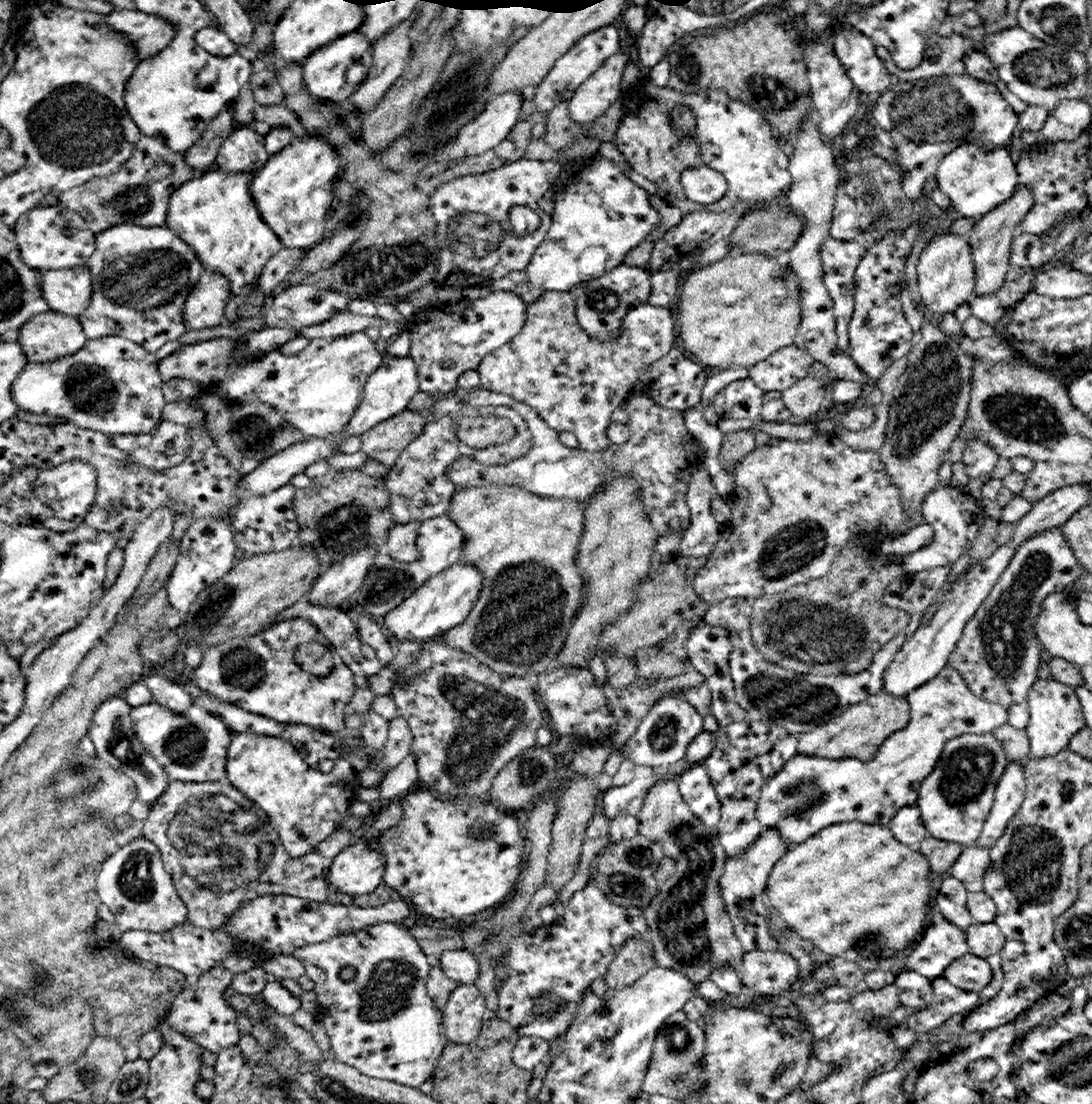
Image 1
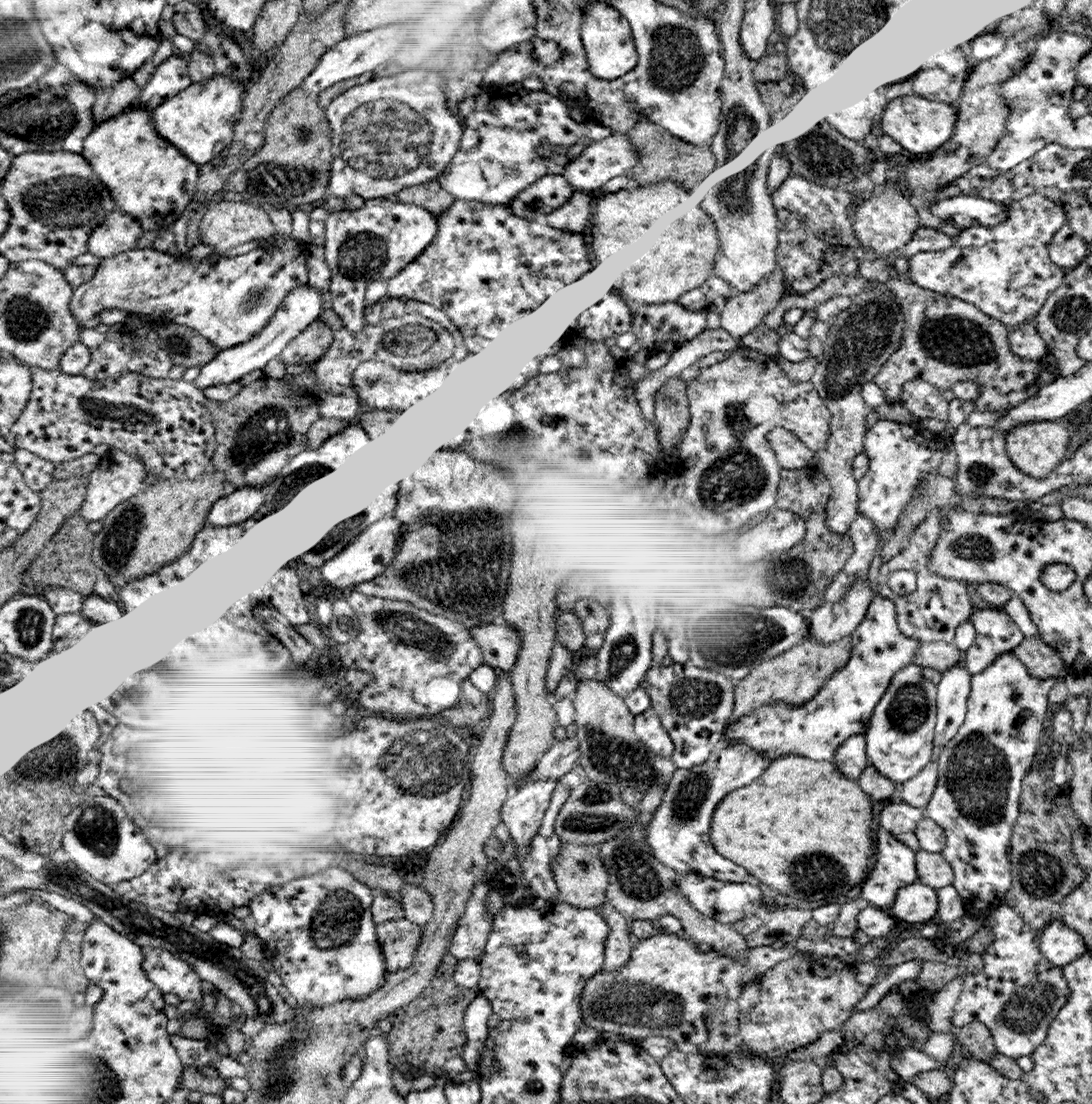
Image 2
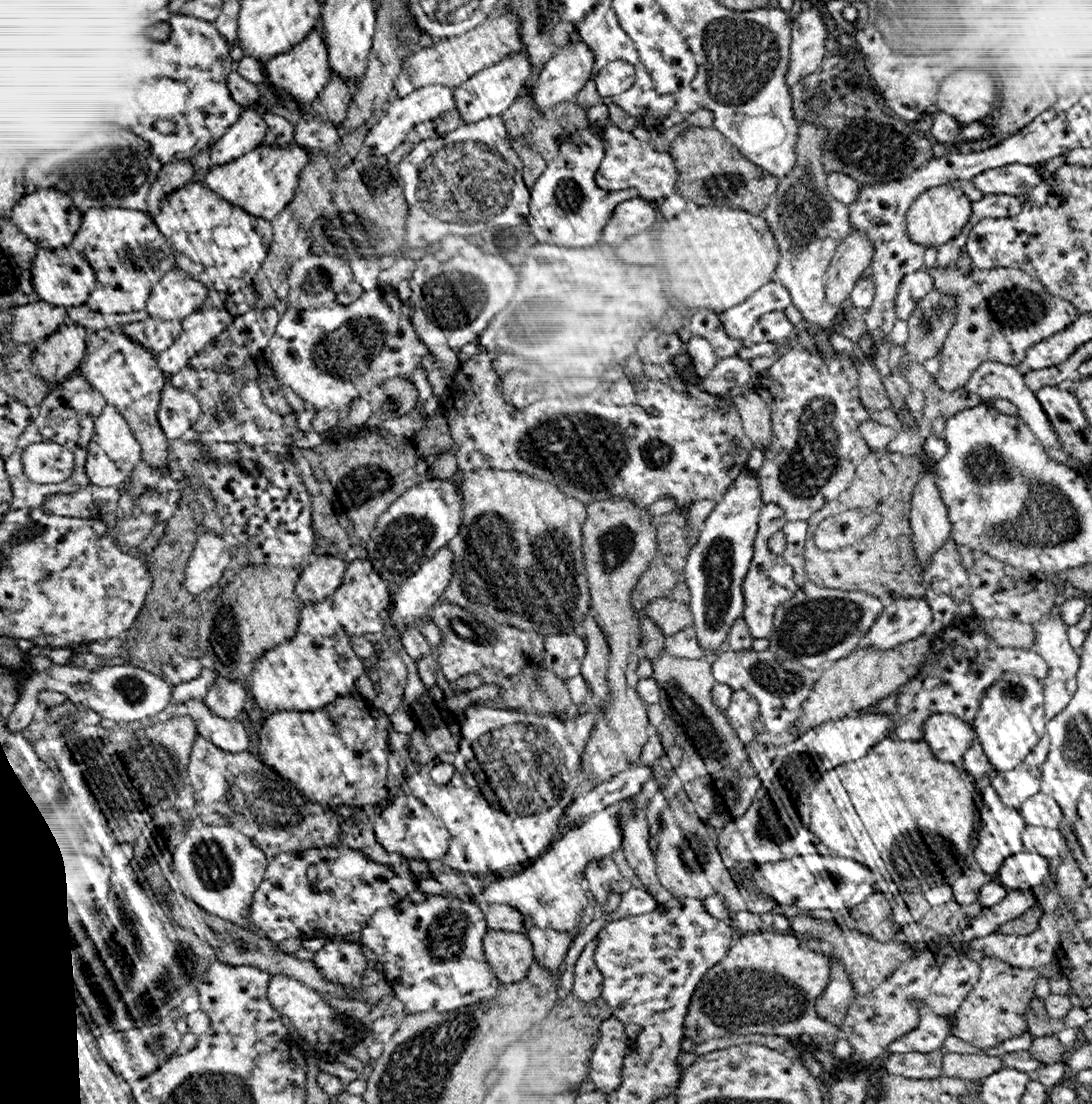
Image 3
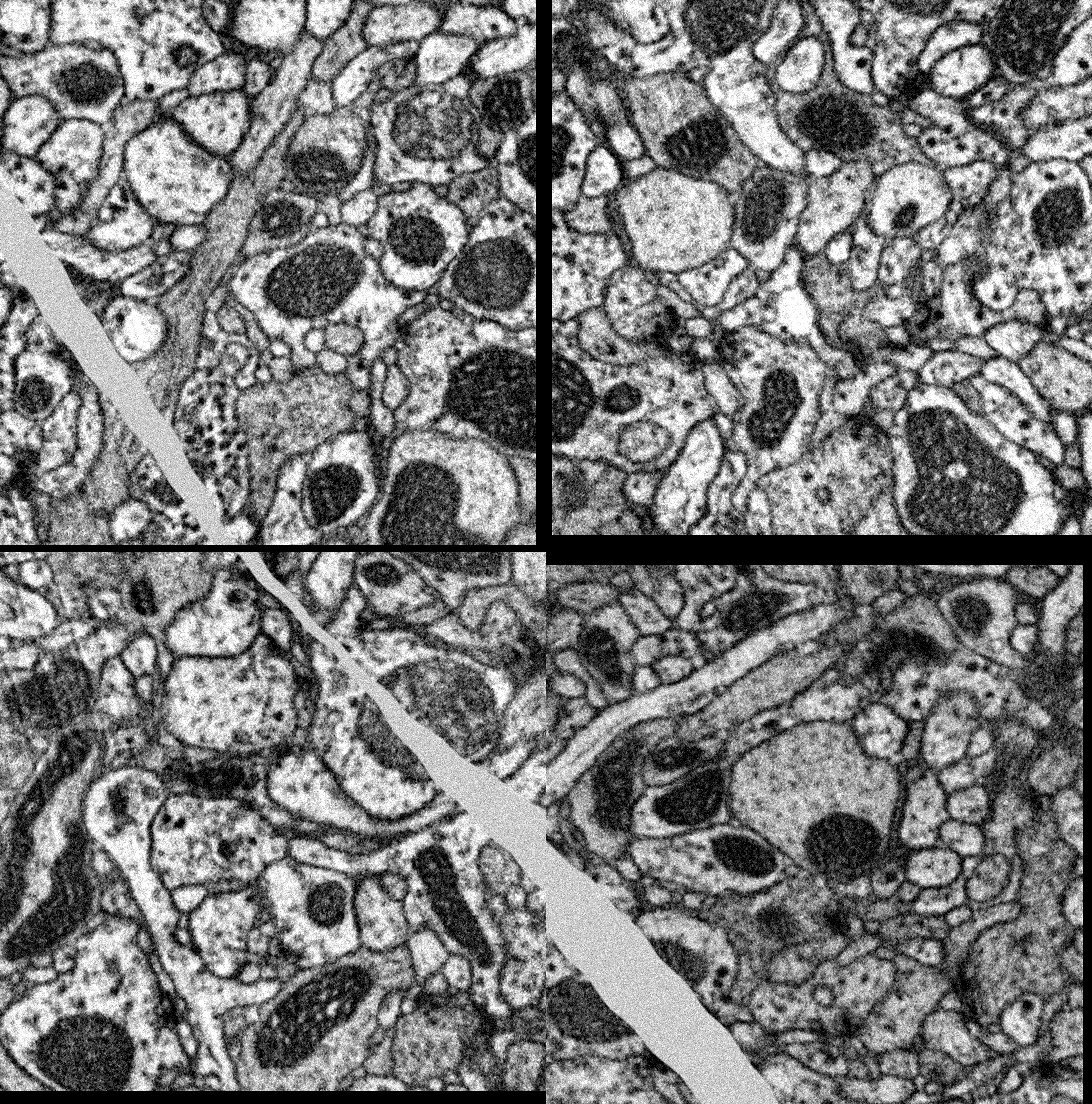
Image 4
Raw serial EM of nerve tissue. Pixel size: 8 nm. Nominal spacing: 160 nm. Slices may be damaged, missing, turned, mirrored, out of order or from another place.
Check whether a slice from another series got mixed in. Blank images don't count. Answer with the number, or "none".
none

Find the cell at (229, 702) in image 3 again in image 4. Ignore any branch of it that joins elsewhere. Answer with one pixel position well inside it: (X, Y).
(140, 655)

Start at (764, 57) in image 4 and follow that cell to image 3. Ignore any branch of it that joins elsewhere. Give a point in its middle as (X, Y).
(808, 51)

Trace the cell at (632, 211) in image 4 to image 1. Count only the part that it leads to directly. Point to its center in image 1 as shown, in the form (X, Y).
(735, 313)

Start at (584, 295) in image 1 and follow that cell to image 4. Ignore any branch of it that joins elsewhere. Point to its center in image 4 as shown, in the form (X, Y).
(604, 174)

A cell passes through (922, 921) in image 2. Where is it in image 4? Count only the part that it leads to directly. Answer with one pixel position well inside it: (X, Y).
(934, 867)

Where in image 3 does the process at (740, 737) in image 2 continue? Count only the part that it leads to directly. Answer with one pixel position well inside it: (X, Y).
(963, 663)

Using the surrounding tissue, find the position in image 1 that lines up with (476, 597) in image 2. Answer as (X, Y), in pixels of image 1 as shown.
(525, 657)

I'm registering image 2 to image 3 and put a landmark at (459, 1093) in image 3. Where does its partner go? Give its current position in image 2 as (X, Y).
(330, 1075)

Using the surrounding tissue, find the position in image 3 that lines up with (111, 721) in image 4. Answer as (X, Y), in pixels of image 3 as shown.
(198, 792)

